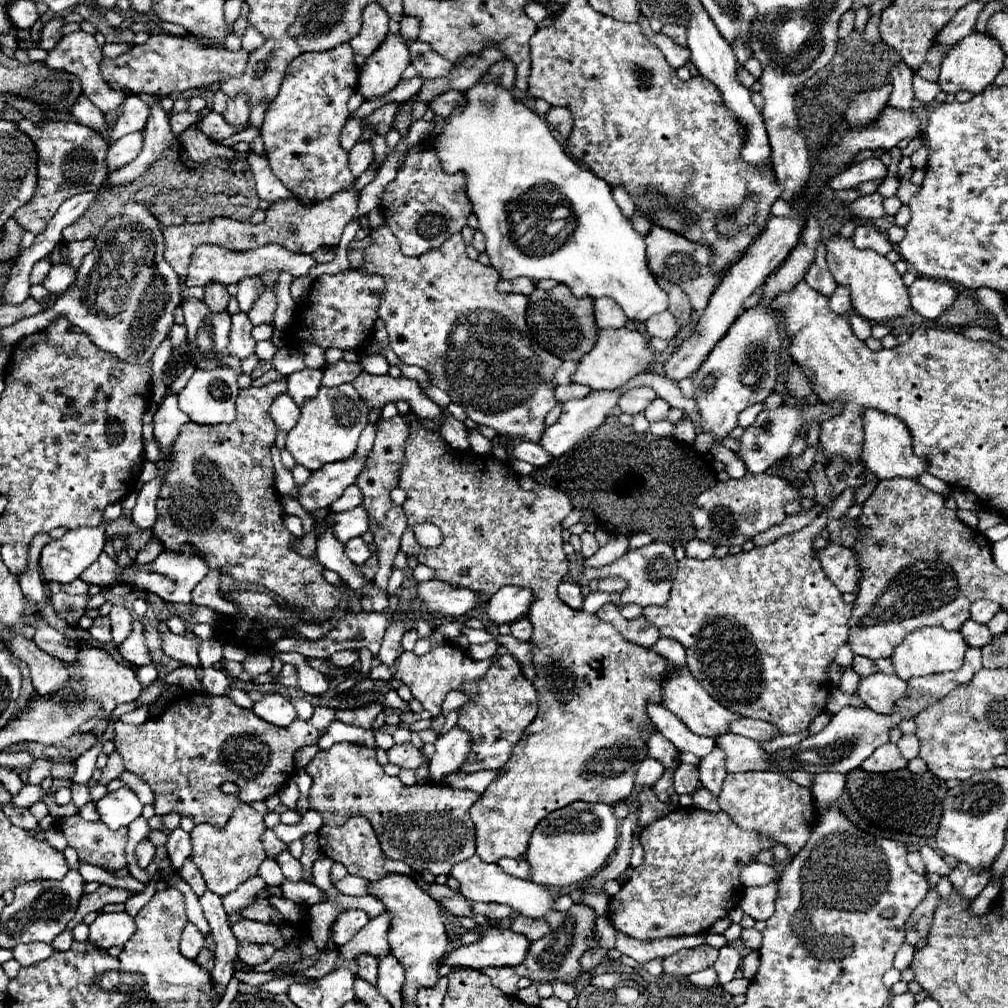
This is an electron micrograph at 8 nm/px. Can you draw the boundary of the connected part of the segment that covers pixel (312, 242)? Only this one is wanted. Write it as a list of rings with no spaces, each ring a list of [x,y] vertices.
[[[354,186],[344,192],[336,192],[332,198],[316,202],[316,204],[302,204],[298,198],[288,200],[276,200],[266,210],[266,220],[262,224],[250,224],[250,222],[236,222],[232,218],[214,218],[212,222],[204,224],[180,224],[180,226],[168,226],[164,228],[166,238],[166,252],[164,258],[170,262],[170,266],[180,276],[180,284],[184,284],[188,276],[188,264],[190,258],[200,244],[216,244],[232,252],[246,252],[254,250],[266,244],[280,244],[290,252],[298,254],[312,254],[316,248],[322,246],[336,246],[342,238],[344,226],[354,218],[358,206],[358,192]]]

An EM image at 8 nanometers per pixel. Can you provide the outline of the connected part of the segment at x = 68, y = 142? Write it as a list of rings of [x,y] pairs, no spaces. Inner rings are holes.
[[[20,120],[18,122],[20,130],[28,134],[38,148],[38,188],[32,198],[32,202],[24,204],[20,210],[16,210],[14,220],[24,228],[30,230],[32,234],[44,232],[48,220],[52,214],[58,210],[58,206],[80,194],[80,192],[92,192],[98,190],[106,178],[108,178],[108,168],[106,168],[106,150],[108,144],[106,140],[90,130],[84,124],[78,122],[62,122],[62,120],[46,120],[40,124],[34,124],[30,120]]]

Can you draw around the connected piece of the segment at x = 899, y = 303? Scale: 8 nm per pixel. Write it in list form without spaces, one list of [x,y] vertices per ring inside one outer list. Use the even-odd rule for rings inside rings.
[[[830,236],[826,240],[826,250],[828,250],[828,266],[830,272],[836,280],[836,284],[846,286],[850,290],[850,300],[852,308],[866,320],[872,322],[882,322],[888,318],[904,316],[910,308],[910,298],[908,298],[908,288],[904,286],[900,274],[896,272],[894,264],[888,262],[884,256],[872,252],[872,250],[858,250],[850,238],[842,236]]]

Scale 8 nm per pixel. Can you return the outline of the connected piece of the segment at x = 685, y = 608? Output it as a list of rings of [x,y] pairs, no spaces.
[[[854,490],[844,492],[846,494],[840,494],[808,528],[780,536],[768,546],[728,554],[724,558],[680,560],[668,602],[644,608],[644,616],[660,630],[662,638],[676,638],[686,648],[688,670],[716,702],[736,710],[740,716],[770,722],[778,726],[782,734],[798,734],[806,730],[818,714],[826,712],[826,700],[832,688],[826,678],[826,668],[834,660],[836,650],[848,642],[852,604],[844,602],[836,586],[828,582],[812,548],[812,538],[816,538],[830,520],[844,516],[852,506]]]

